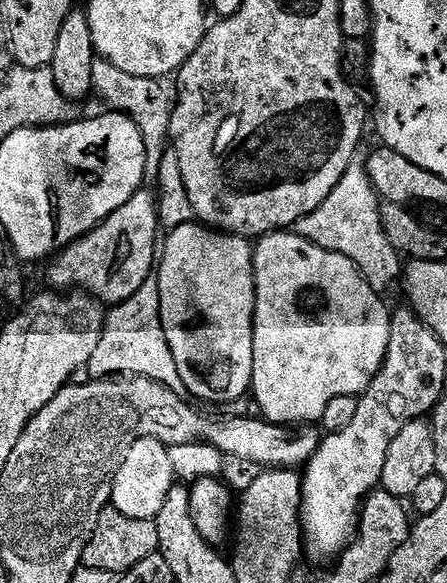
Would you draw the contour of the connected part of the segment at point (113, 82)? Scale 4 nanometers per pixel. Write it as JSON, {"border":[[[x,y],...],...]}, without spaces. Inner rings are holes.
{"border":[[[98,58],[91,67],[94,92],[99,93],[110,112],[124,114],[135,121],[144,145],[144,179],[152,183],[158,179],[161,167],[169,149],[170,117],[172,115],[172,96],[160,80],[132,76],[123,73],[106,59]]]}

